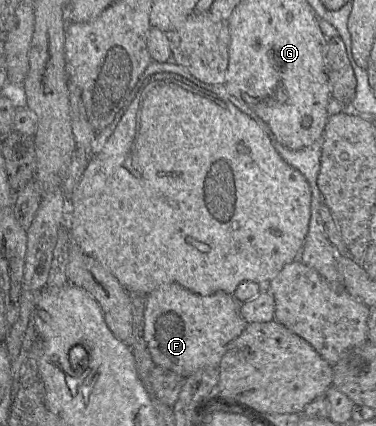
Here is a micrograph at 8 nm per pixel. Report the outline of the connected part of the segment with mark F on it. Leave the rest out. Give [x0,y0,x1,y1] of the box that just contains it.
[143,283,249,378]

